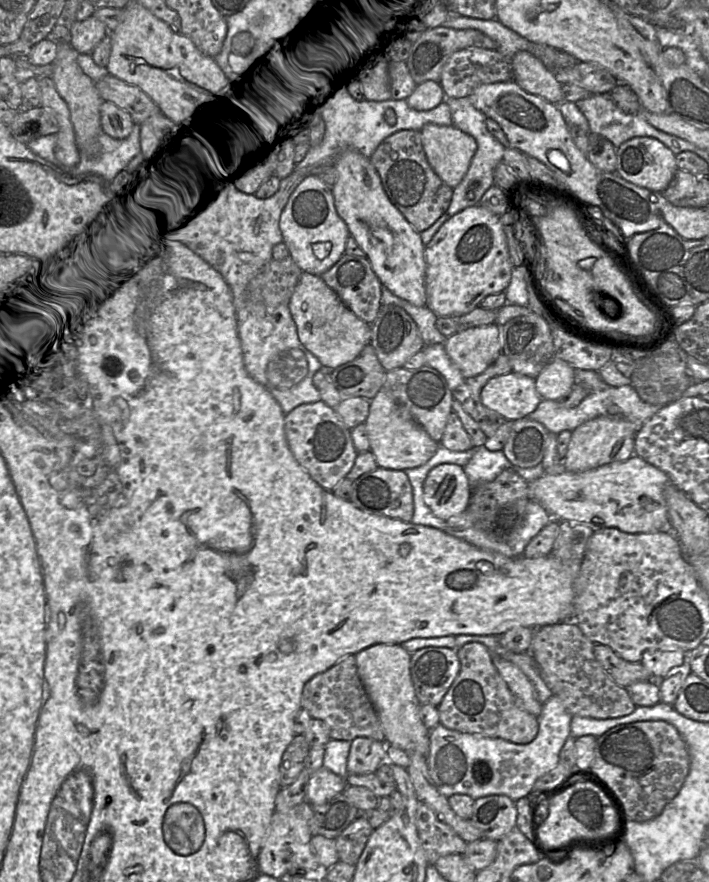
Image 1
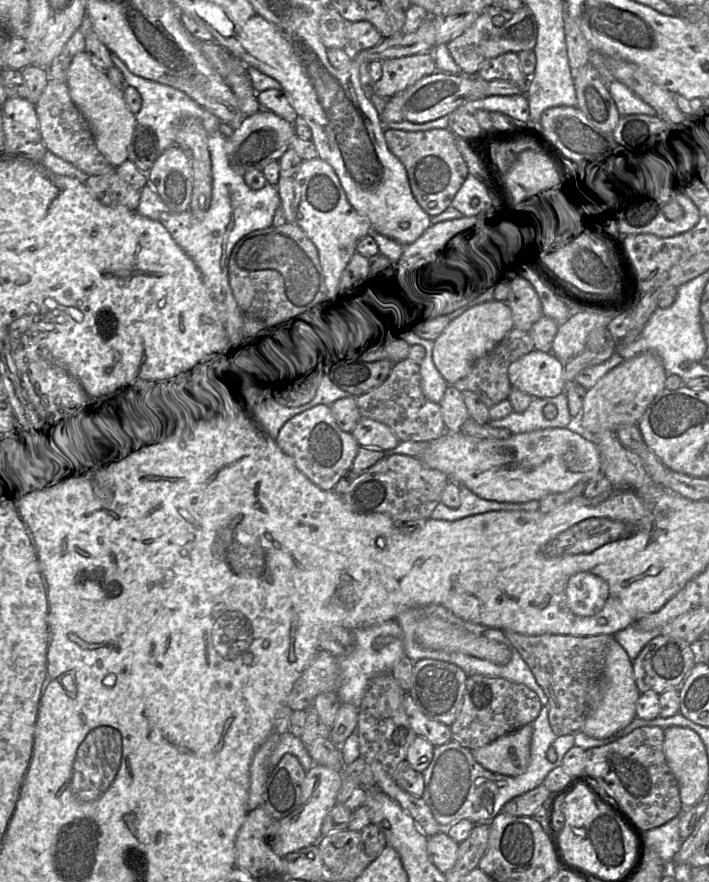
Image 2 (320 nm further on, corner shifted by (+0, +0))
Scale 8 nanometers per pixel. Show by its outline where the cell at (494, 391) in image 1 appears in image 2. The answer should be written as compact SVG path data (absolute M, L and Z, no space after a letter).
M532 350L508 367L512 387L532 397L551 398L565 392L564 362L551 352Z

